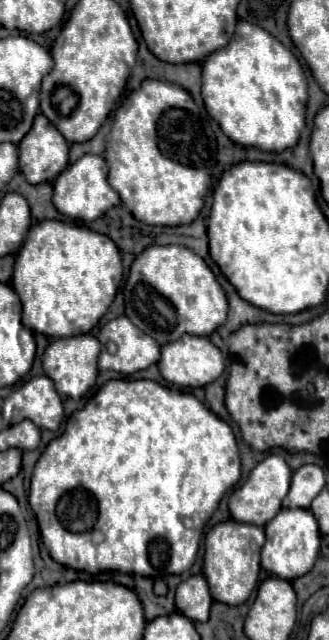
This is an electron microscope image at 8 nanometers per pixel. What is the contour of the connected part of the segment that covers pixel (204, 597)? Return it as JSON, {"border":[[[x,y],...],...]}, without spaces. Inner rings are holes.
{"border":[[[203,574],[191,576],[177,586],[175,606],[181,614],[191,618],[193,622],[207,622],[211,604],[213,604],[213,598],[209,594],[207,580]]]}

